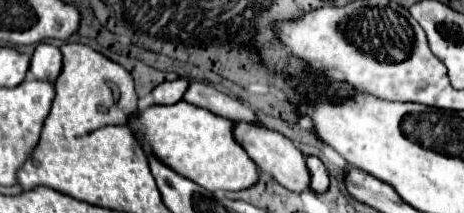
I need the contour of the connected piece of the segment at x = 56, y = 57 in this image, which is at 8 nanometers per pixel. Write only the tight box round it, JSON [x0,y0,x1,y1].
[31,43,61,81]

